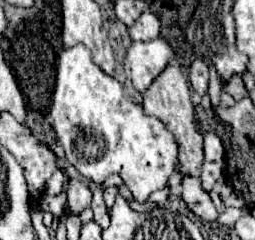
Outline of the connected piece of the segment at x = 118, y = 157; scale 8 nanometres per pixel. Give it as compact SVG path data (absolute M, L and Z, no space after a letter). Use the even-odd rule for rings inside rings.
M81 45L63 49L59 53L57 81L49 119L57 133L57 139L65 147L69 163L73 163L79 173L85 175L85 179L101 185L101 181L105 181L109 175L119 175L139 203L145 203L151 193L163 189L177 167L175 137L157 117L145 115L143 107L131 101L131 97L125 95L121 83L115 77L105 75L91 61L91 51ZM77 129L93 129L91 133L99 133L99 137L105 139L105 151L97 165L79 163L73 149Z

